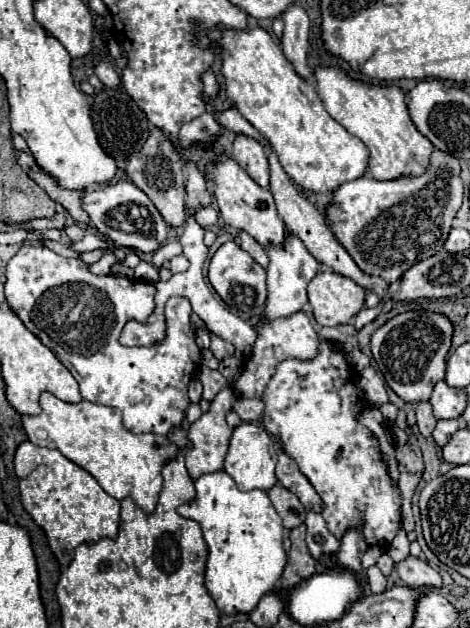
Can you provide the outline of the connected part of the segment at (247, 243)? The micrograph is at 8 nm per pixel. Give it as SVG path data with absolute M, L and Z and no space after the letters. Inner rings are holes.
M239 231L239 239L241 239L241 247L243 247L261 267L267 267L267 263L269 263L267 251L265 251L251 235L247 235L245 231Z

